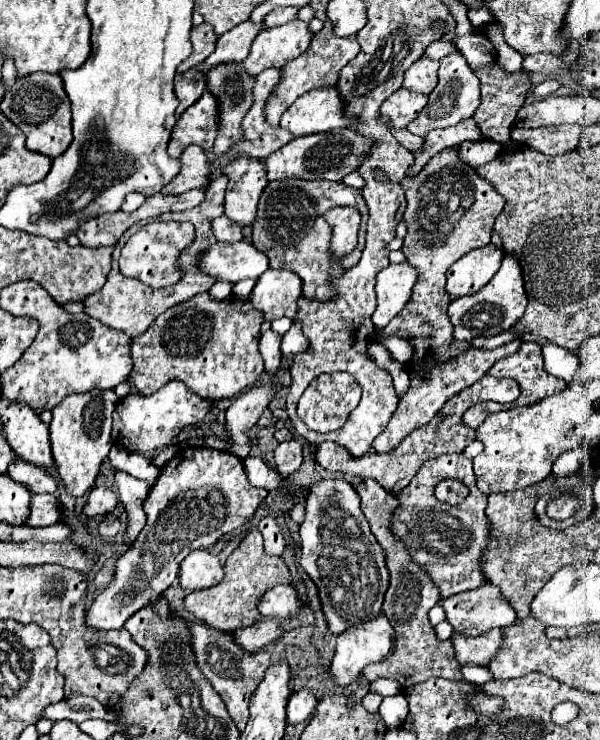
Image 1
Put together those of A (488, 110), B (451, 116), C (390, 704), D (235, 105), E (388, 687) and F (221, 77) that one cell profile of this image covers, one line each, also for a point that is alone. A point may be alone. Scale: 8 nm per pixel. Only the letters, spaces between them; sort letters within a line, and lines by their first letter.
A
B
C
D F
E

